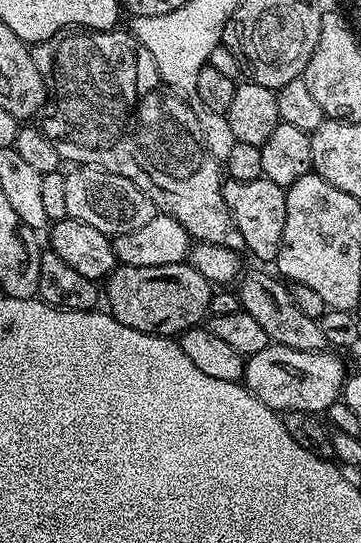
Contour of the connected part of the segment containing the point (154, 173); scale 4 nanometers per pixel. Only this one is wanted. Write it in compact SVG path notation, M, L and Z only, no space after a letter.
M78 29L73 33L63 34L57 40L57 43L58 48L55 49L54 55L49 51L49 46L46 45L35 46L32 51L40 73L48 80L48 102L44 108L46 120L41 120L40 126L42 132L48 137L48 141L52 141L52 145L56 145L56 153L62 156L67 164L103 167L112 173L120 173L120 177L128 177L153 201L155 208L161 214L171 215L173 219L180 221L180 225L184 225L184 229L190 235L191 240L224 246L225 249L237 253L245 252L244 237L240 237L240 229L236 229L236 221L232 221L232 213L222 196L224 171L220 166L220 160L212 157L212 153L208 153L208 149L204 145L204 133L200 129L200 121L196 117L196 113L181 95L166 86L156 69L156 61L152 61L152 53L148 53L148 49L144 49L144 45L140 45L138 38L131 35L129 30L126 29L115 29L113 31Z

